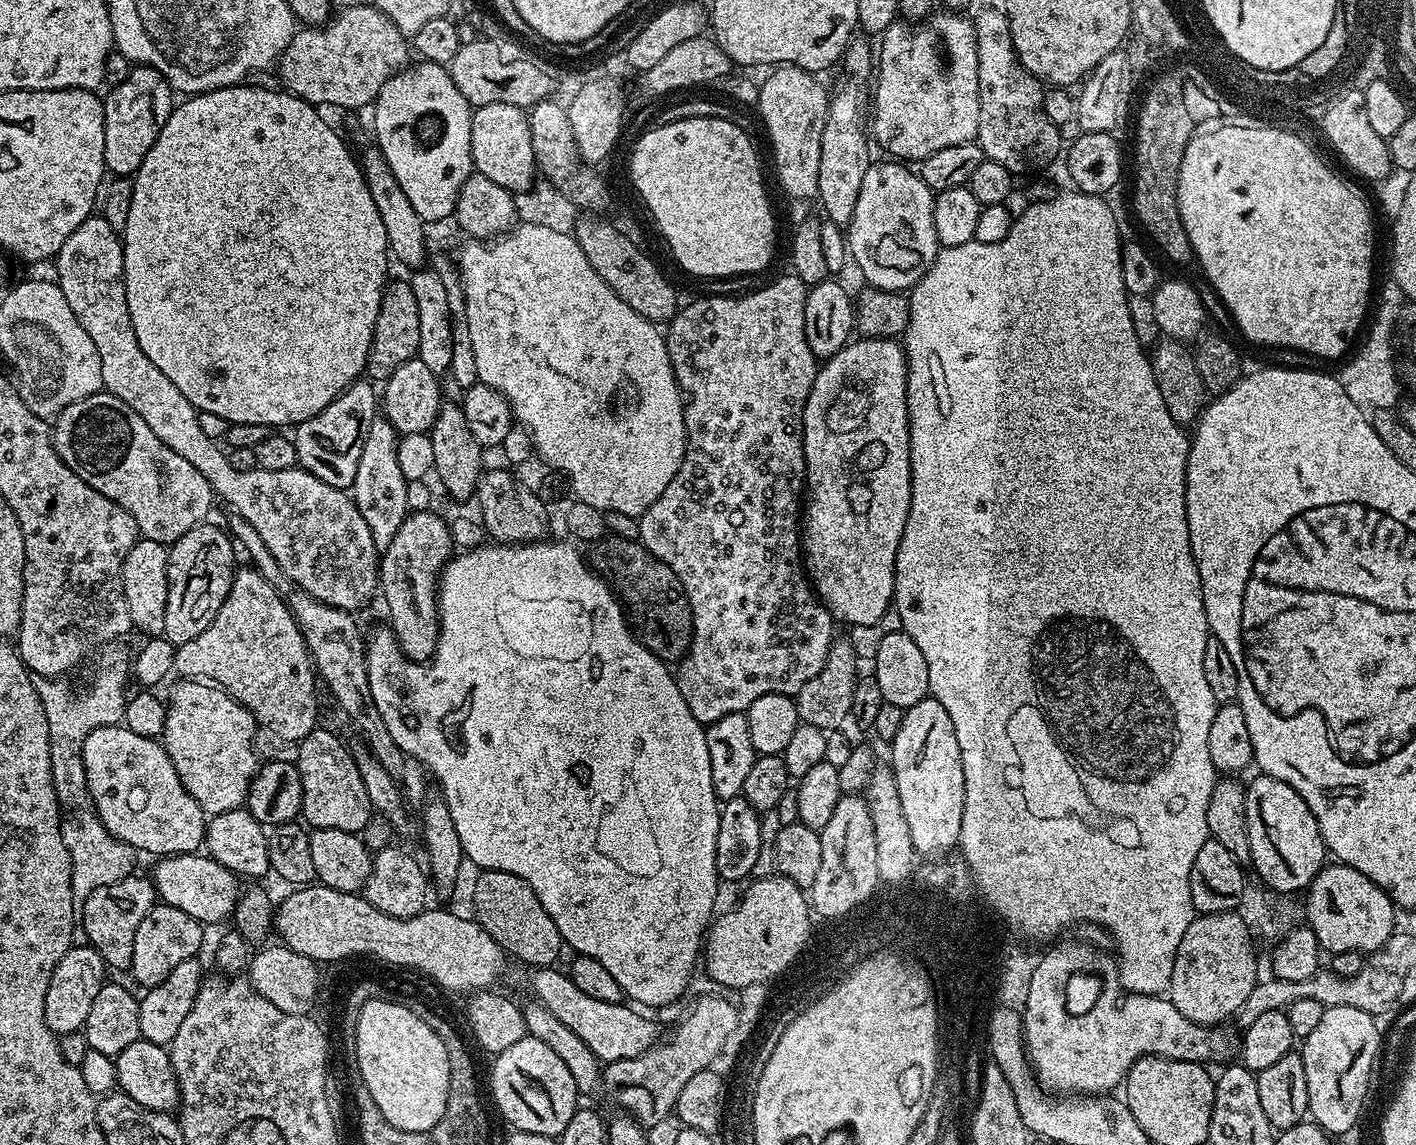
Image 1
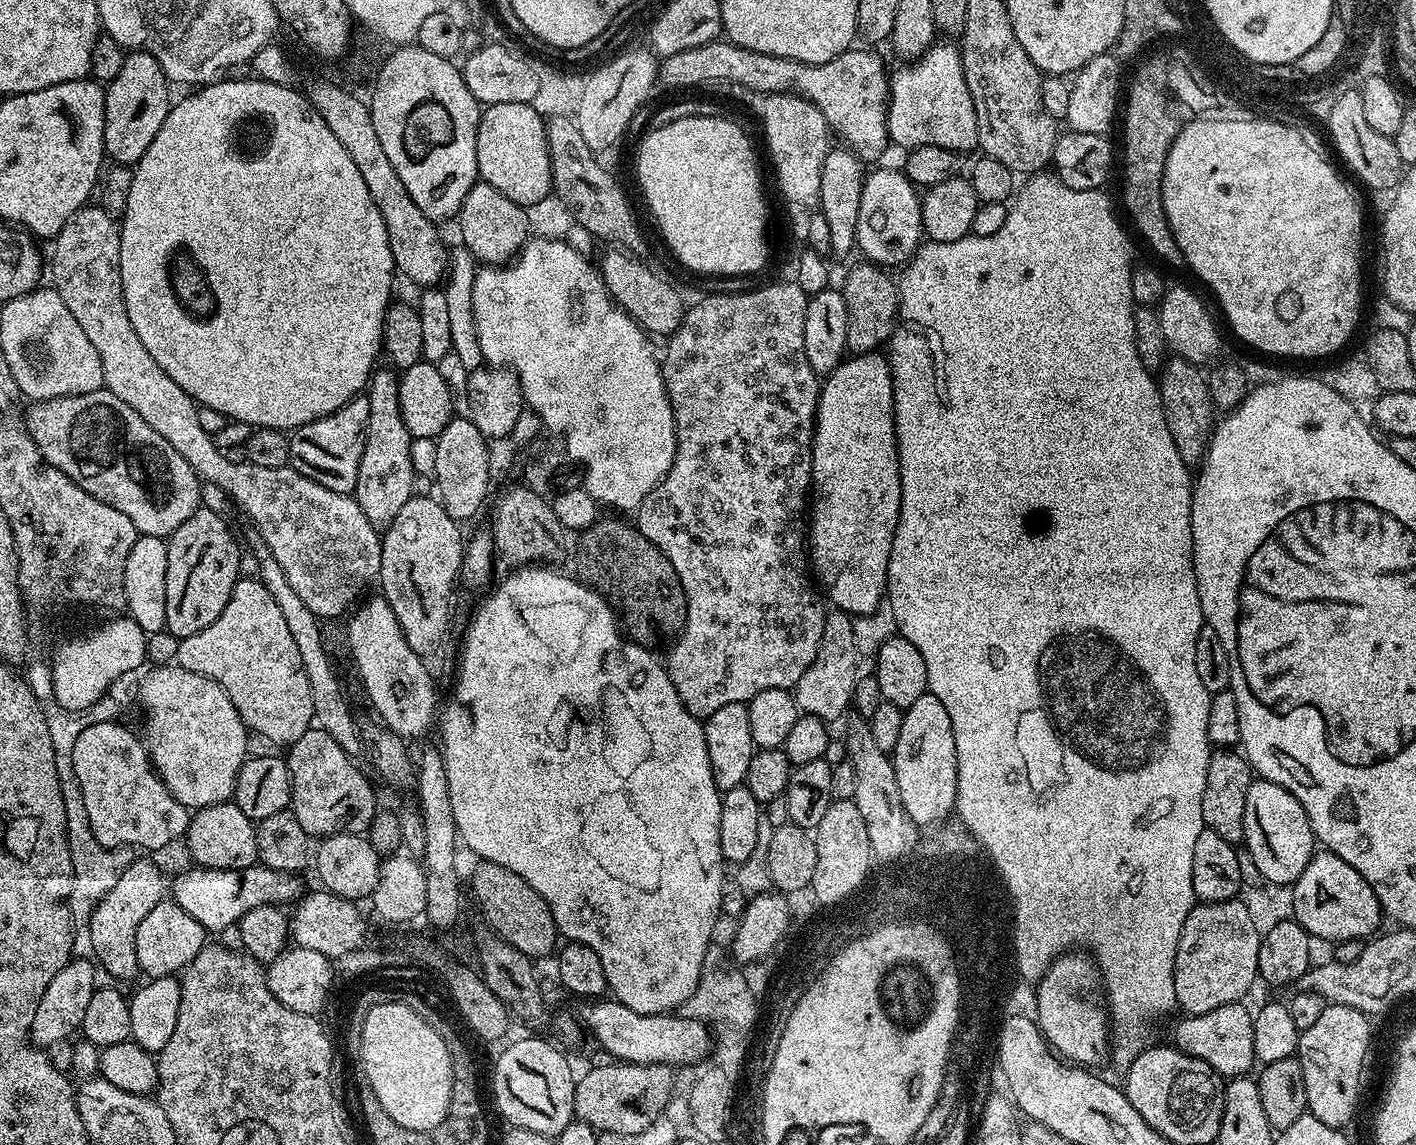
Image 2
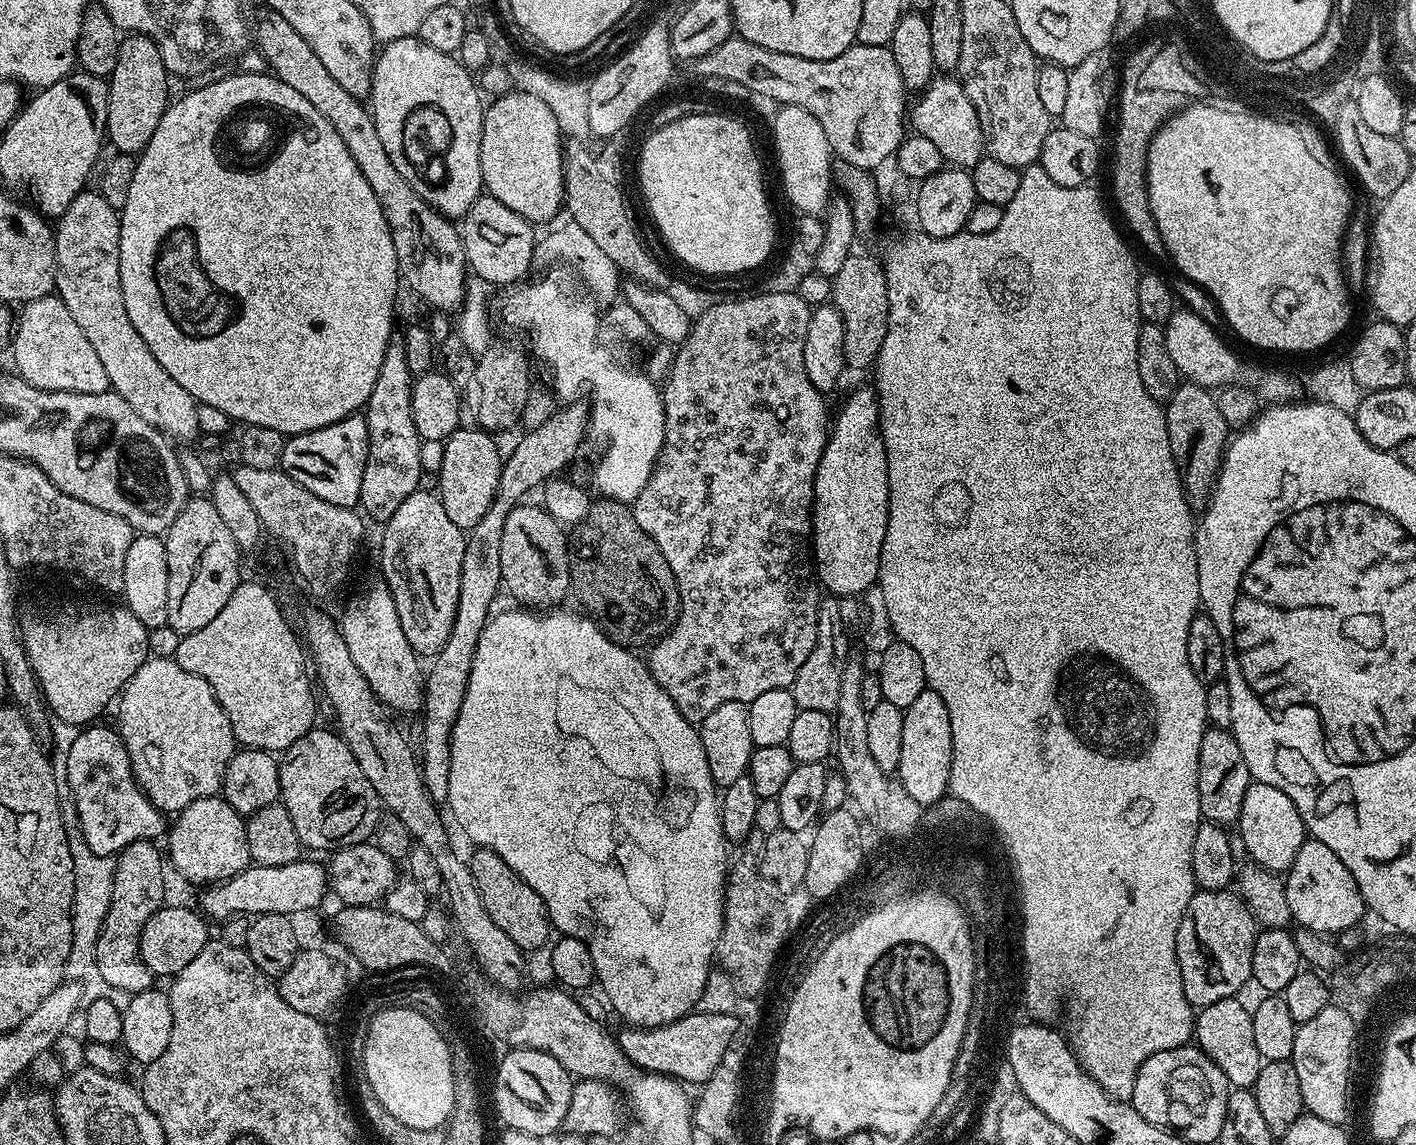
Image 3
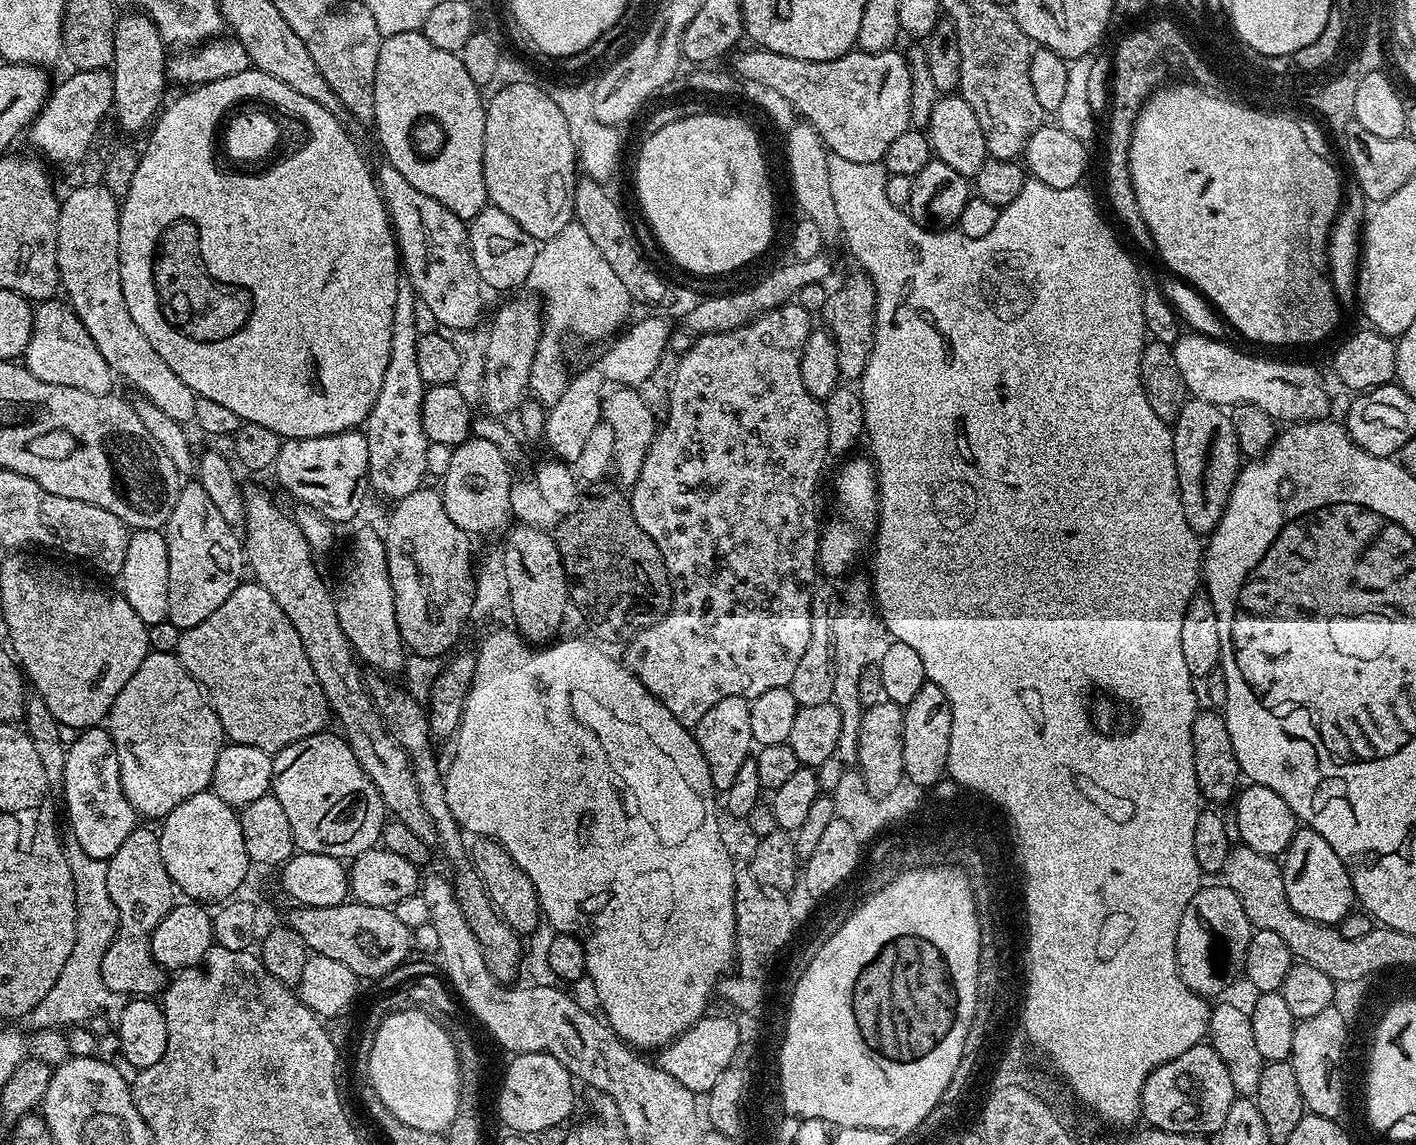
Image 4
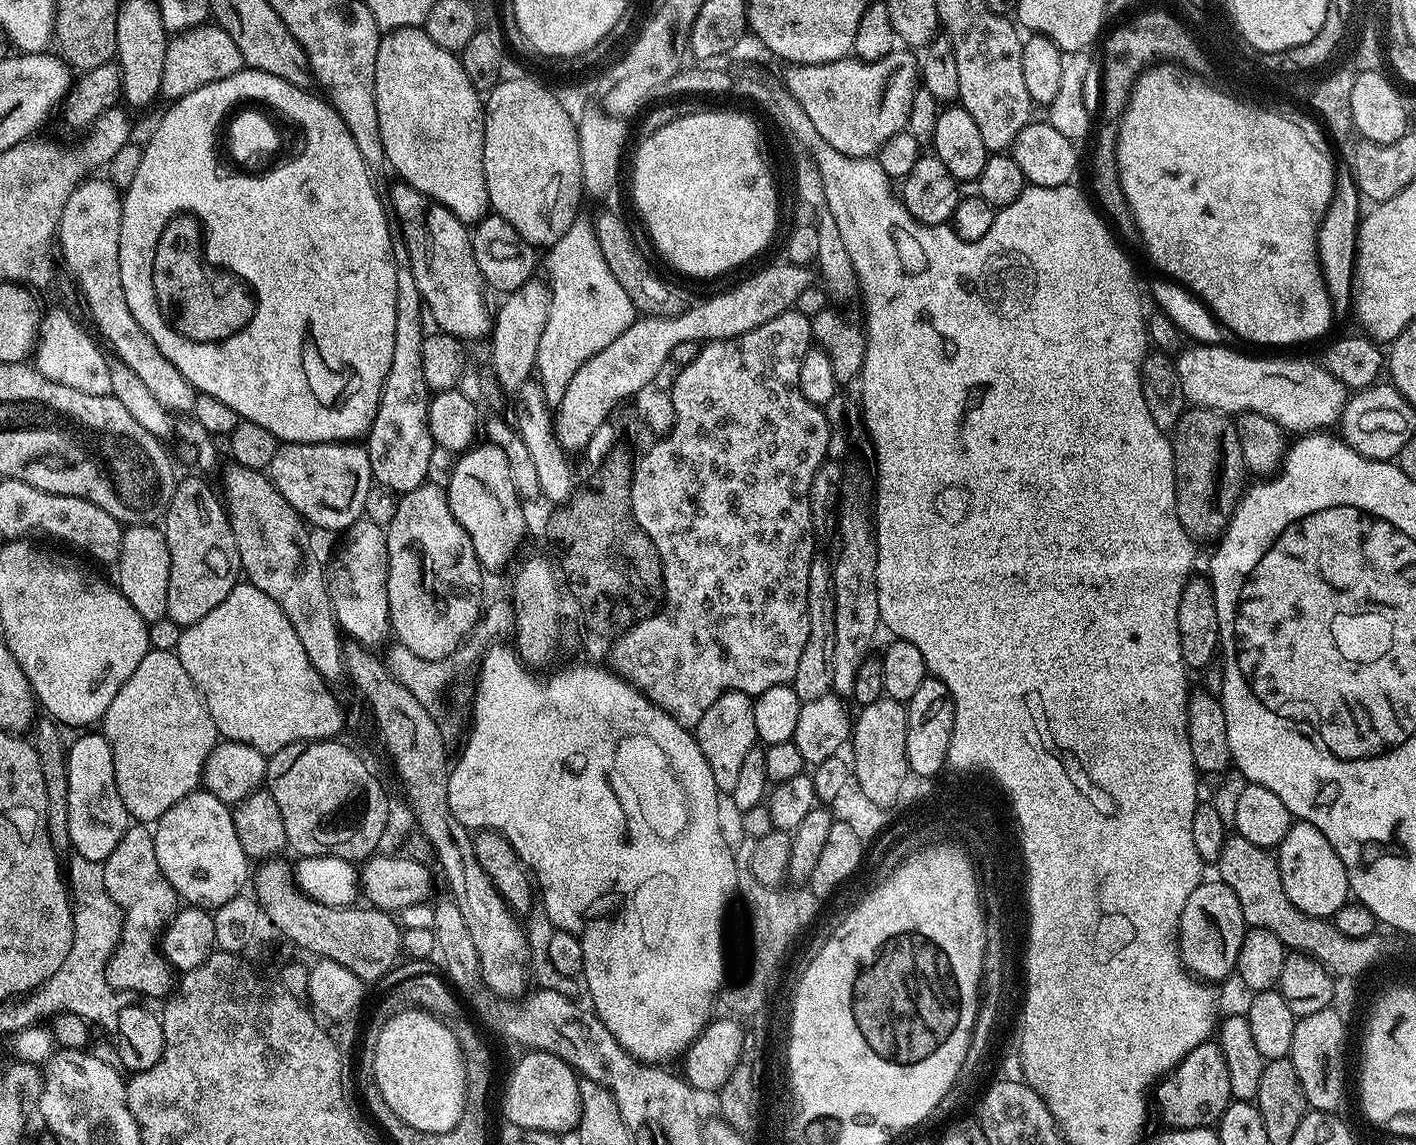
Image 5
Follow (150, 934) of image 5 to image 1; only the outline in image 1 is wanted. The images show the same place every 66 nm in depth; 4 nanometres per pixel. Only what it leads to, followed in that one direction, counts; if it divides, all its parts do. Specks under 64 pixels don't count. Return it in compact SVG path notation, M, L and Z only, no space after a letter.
M140 875L127 876L110 886L98 886L98 890L94 890L94 894L90 894L82 901L82 927L86 930L88 944L104 959L105 965L109 969L131 969L134 958L134 934L138 934L138 926L142 923L142 918L146 918L146 914L150 914L150 910L158 902L156 885L147 875Z

